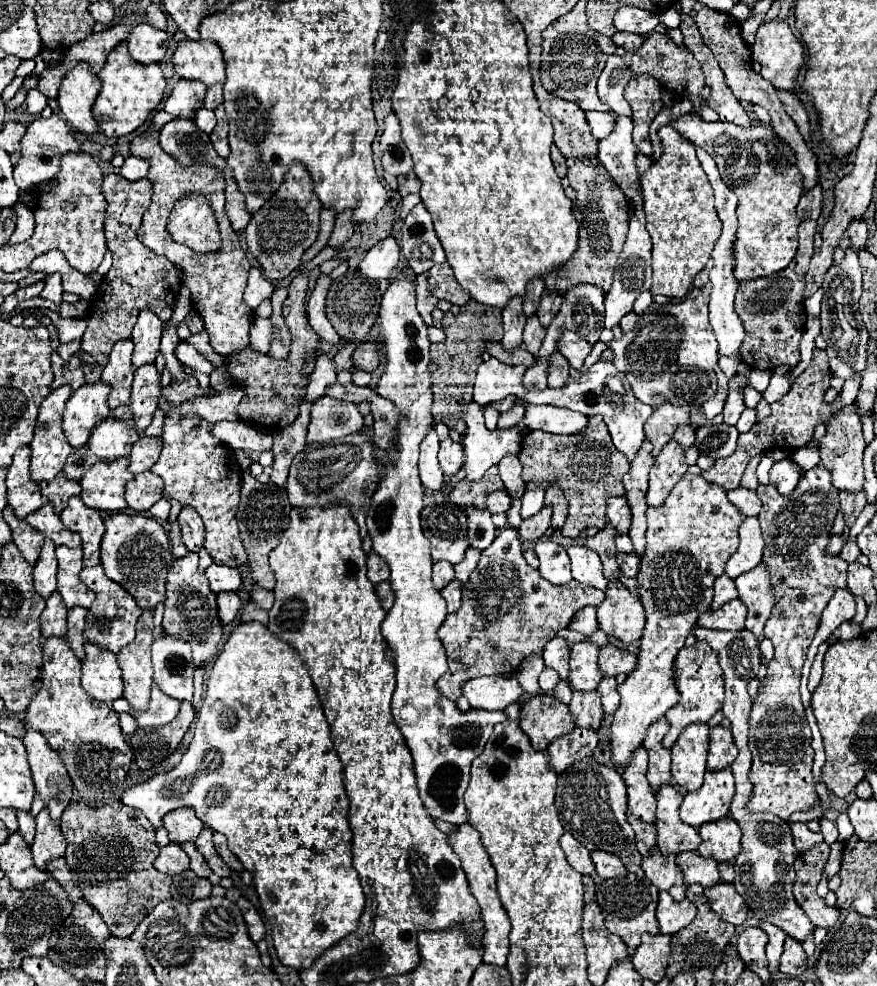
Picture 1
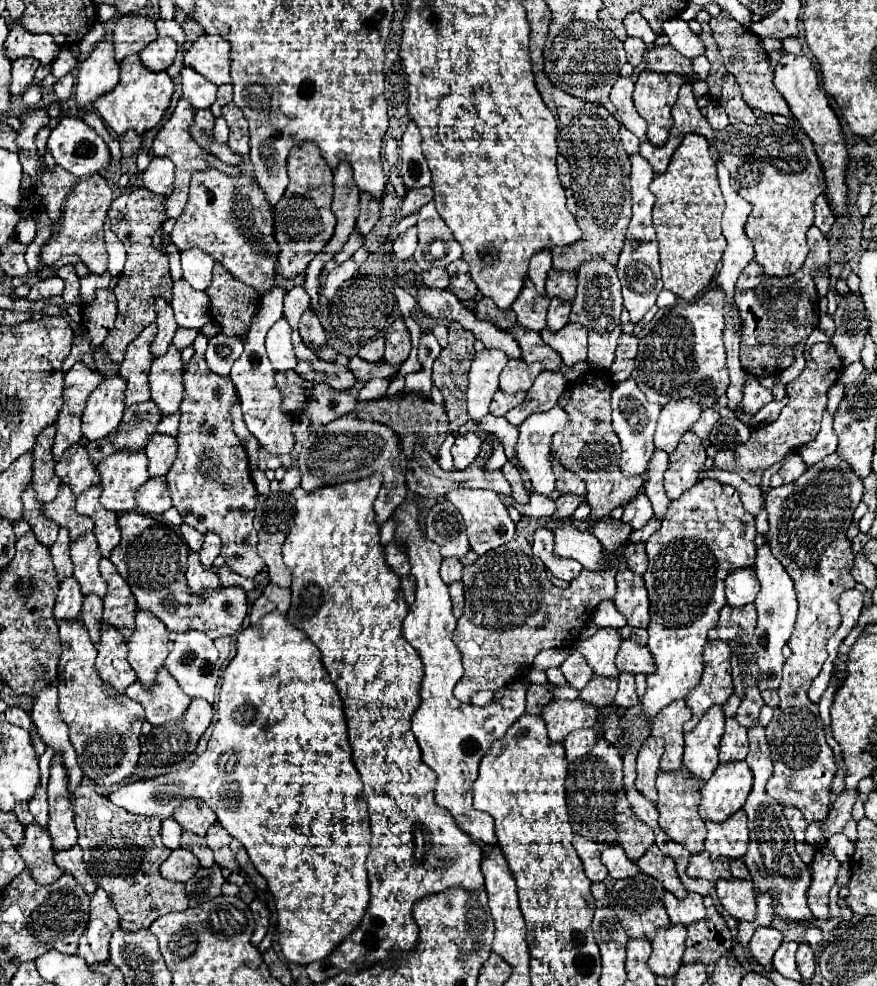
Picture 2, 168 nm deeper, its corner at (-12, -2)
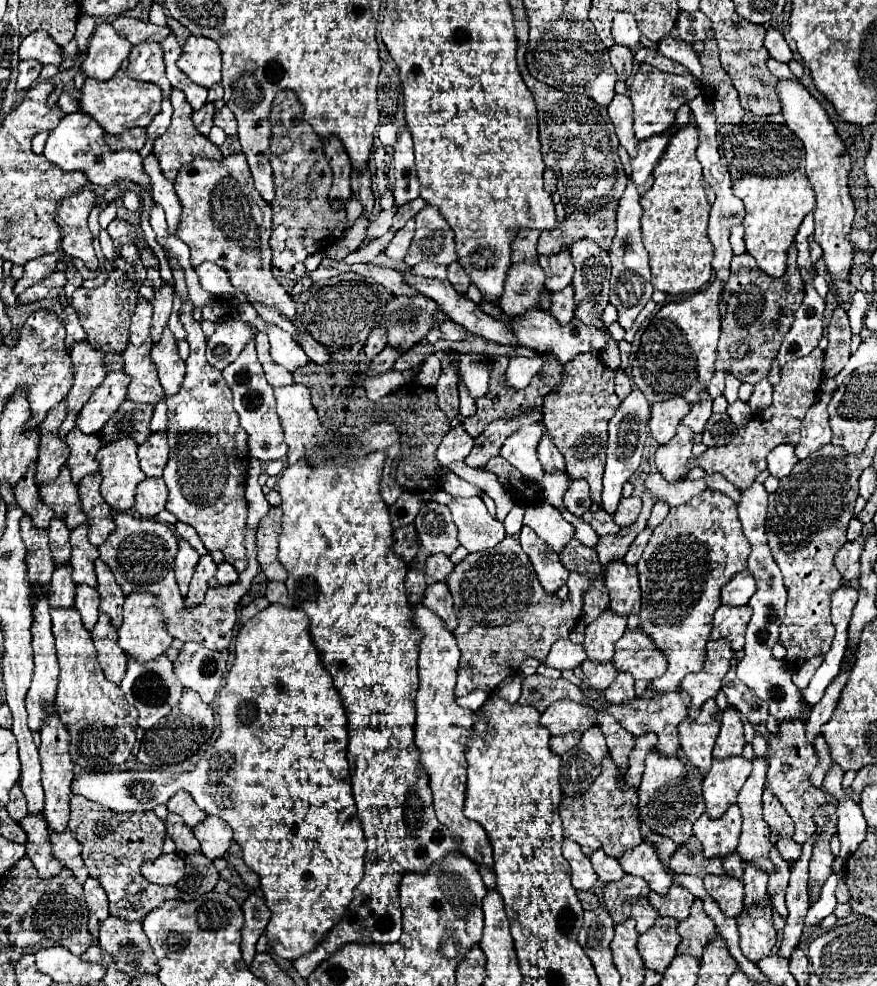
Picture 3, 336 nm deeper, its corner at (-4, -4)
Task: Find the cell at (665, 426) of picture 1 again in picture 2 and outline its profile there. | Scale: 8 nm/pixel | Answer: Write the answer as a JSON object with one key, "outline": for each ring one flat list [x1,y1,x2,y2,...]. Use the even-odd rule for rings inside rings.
{"outline":[[691,399,671,401,661,409,657,431,655,431,655,447,665,453,673,453,681,435,691,429,691,425,699,419,701,407]]}

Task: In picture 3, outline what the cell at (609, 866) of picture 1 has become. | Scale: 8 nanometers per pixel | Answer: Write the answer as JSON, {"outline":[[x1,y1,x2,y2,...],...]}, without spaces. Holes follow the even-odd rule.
{"outline":[[595,851,595,853,591,855,591,863,593,863,593,869,595,869,595,873,599,875,599,879,601,879,603,883,619,881,619,879,625,875,625,871,623,871,623,867,619,865,619,861,617,861,615,857,609,857,609,855,603,853,603,851]]}

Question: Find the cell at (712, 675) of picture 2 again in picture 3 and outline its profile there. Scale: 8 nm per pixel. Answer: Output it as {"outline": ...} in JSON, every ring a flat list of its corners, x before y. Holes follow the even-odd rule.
{"outline":[[717,639,707,643,707,657,703,669,699,673,687,675,681,683,681,689,691,695,689,719,695,719,699,715,699,709,707,699,717,697,721,689,721,679,729,671,731,657,733,649,729,645,729,639]]}

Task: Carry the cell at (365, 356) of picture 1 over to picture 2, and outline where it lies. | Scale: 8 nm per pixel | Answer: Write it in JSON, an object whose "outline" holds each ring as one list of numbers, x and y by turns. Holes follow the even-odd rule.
{"outline":[[403,319,393,321,393,325,387,329,385,343,387,343,387,349,385,349,385,355,383,355,385,363,401,365,409,357,411,335,409,335,409,329,405,327]]}

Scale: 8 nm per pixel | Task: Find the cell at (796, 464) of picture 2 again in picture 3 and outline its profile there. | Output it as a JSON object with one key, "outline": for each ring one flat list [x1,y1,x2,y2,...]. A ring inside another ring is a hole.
{"outline":[[779,445,767,455,767,463,769,463,767,469,777,479,783,479,783,477,787,477,791,473,791,469,795,467,797,461,799,459,797,459,797,455,795,455,791,445]]}

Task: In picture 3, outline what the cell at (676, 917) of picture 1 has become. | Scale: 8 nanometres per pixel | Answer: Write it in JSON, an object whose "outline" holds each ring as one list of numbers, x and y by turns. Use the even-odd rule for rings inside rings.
{"outline":[[671,885,667,895,659,895,651,891,649,901,659,911,661,917,667,915,667,917,675,917,677,921,683,921,689,915,689,907,693,905,695,897,687,889,679,885]]}

